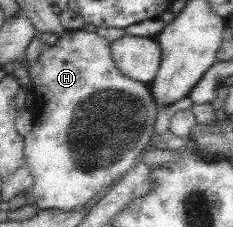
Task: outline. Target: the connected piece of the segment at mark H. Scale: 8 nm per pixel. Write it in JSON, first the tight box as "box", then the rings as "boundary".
{"box":[23,29,159,209],"boundary":[[[82,29],[68,30],[62,38],[57,39],[54,46],[46,47],[40,54],[40,58],[30,64],[29,73],[33,84],[32,92],[35,97],[34,108],[32,109],[34,127],[30,134],[23,137],[25,143],[24,156],[33,177],[29,197],[35,201],[33,204],[40,209],[73,209],[84,205],[95,194],[103,194],[109,186],[114,184],[117,178],[120,178],[124,173],[128,173],[135,166],[138,155],[152,141],[155,134],[154,128],[159,105],[156,103],[156,99],[153,98],[152,91],[150,91],[147,83],[132,80],[120,72],[111,55],[111,42],[98,36],[95,32],[86,32]]]}

